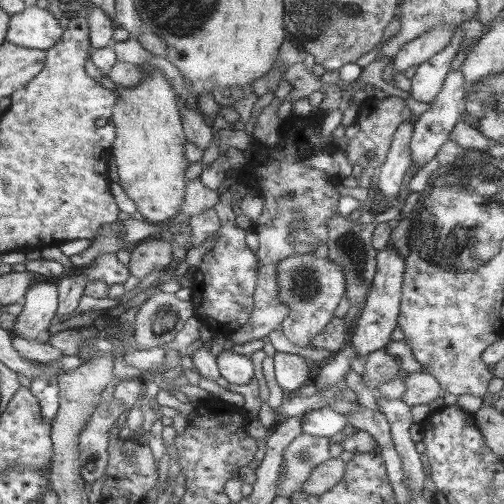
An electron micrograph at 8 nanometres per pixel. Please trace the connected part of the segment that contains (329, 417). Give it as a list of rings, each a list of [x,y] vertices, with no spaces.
[[[330,407],[315,409],[301,415],[301,430],[311,436],[329,438],[346,425],[345,416],[333,411]]]

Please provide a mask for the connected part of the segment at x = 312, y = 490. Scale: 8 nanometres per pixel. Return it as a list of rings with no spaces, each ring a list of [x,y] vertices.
[[[339,457],[325,460],[309,473],[309,478],[301,487],[300,492],[319,496],[319,494],[334,487],[342,479],[345,472],[345,463]]]

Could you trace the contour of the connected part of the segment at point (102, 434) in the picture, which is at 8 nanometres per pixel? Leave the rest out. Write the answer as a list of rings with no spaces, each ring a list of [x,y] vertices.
[[[138,378],[123,379],[115,385],[114,389],[107,394],[107,397],[97,407],[97,411],[91,415],[87,429],[81,433],[81,454],[80,460],[82,465],[82,475],[87,483],[93,484],[95,480],[99,480],[105,471],[108,471],[110,462],[109,452],[109,430],[113,428],[113,424],[135,407],[137,398],[141,394],[142,381]]]

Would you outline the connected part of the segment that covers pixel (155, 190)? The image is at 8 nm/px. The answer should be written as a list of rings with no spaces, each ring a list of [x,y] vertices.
[[[148,63],[138,66],[145,77],[135,85],[126,88],[118,95],[119,101],[115,105],[114,122],[117,126],[117,140],[114,142],[113,156],[116,163],[120,186],[127,198],[131,199],[136,207],[136,213],[147,223],[158,225],[159,222],[169,221],[171,216],[177,214],[177,208],[183,203],[183,188],[185,187],[184,171],[187,160],[183,156],[185,136],[181,132],[181,121],[177,98],[157,68]]]

